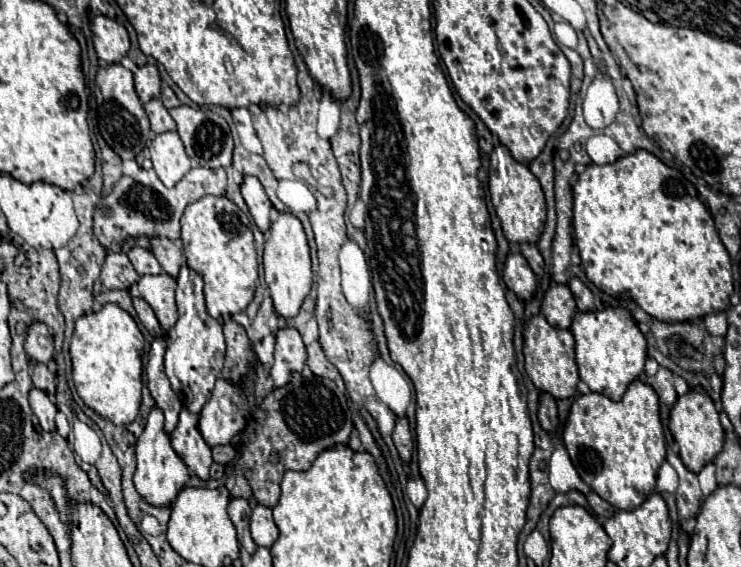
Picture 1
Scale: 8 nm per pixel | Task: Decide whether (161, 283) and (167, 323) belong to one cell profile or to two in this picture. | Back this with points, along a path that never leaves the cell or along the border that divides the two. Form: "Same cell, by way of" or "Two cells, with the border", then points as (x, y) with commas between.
Same cell, by way of (160, 305), (166, 322)

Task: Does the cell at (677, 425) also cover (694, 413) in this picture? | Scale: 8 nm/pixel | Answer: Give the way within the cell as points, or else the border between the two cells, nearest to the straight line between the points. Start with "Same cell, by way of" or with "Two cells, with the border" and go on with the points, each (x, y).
Same cell, by way of (677, 416), (686, 419)

